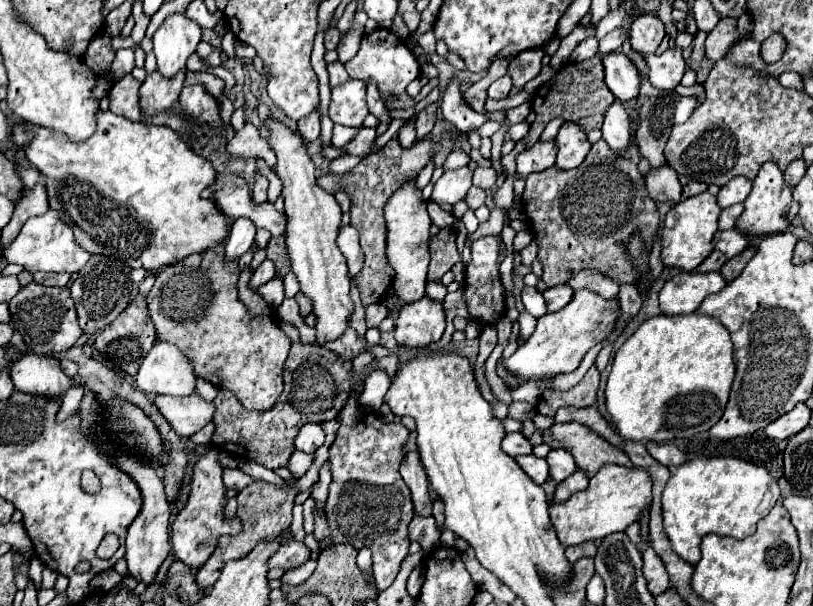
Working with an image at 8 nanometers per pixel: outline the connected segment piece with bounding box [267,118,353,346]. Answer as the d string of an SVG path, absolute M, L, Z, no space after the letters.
M271 118L267 120L267 124L271 128L269 146L277 154L277 174L283 180L285 214L289 216L285 244L291 258L291 268L301 284L301 292L313 302L313 314L317 316L317 342L325 346L343 336L353 314L353 302L349 298L351 278L347 274L347 260L335 242L341 224L341 208L335 202L333 194L321 190L315 184L315 166L307 156L301 136Z

